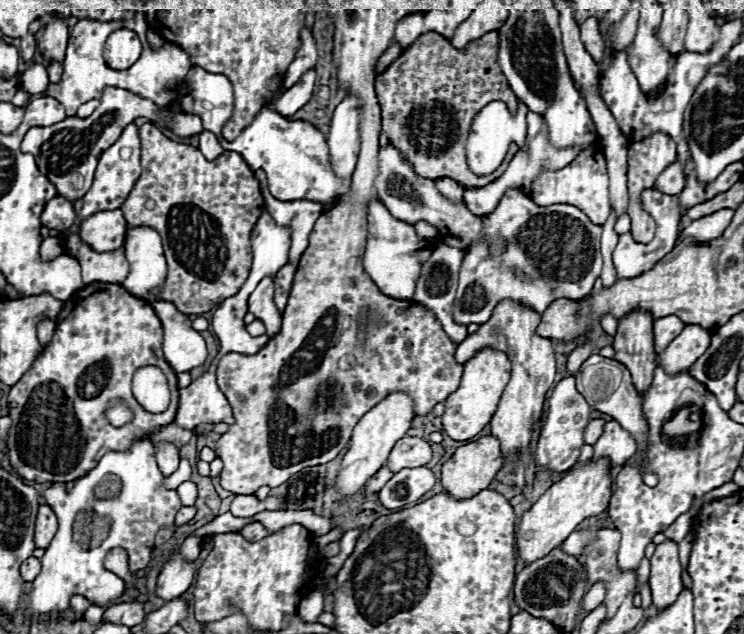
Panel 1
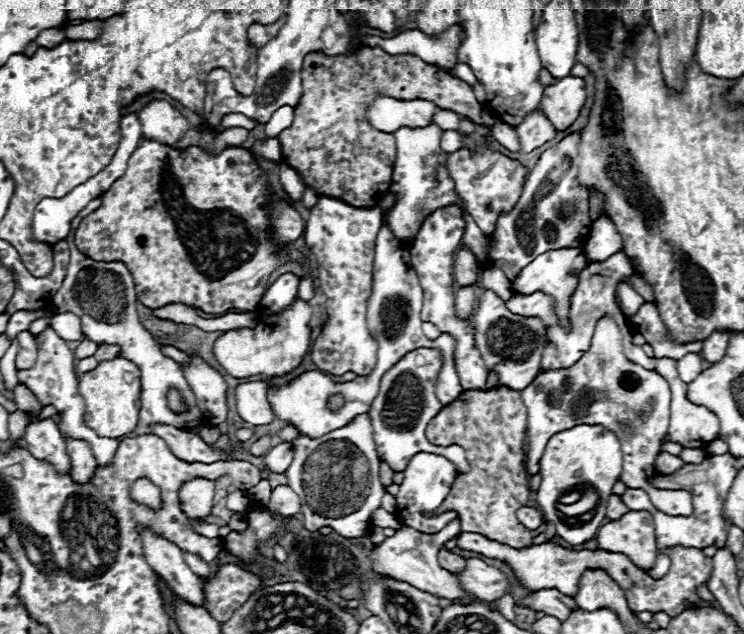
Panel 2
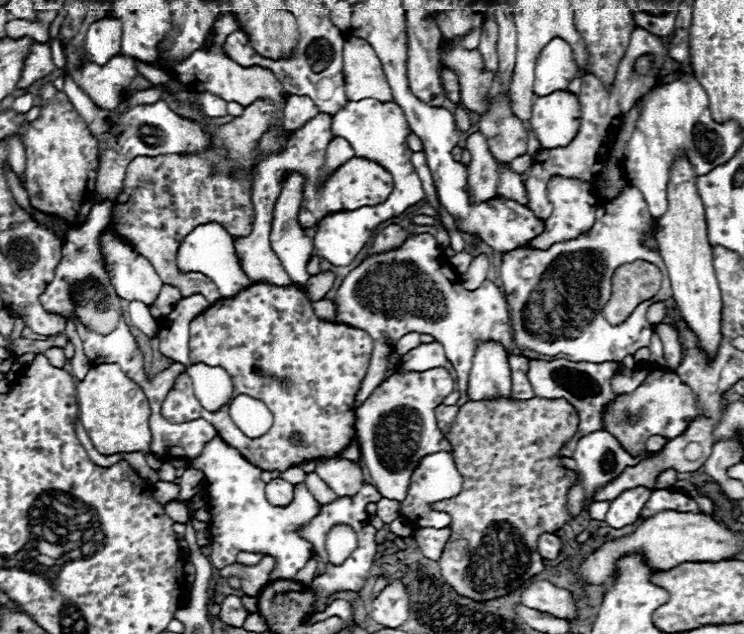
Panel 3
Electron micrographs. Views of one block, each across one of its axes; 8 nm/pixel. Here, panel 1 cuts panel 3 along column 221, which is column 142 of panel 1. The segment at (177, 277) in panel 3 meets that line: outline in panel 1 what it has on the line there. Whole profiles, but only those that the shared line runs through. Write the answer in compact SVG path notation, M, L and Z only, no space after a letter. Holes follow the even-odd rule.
M152 122L140 126L142 140L142 176L134 184L126 202L122 204L124 218L130 226L150 226L164 242L164 256L168 262L166 280L160 292L140 296L154 304L158 300L172 302L184 314L204 314L218 306L226 296L238 292L252 266L250 234L254 224L264 212L264 198L258 188L258 180L248 164L236 152L224 152L216 160L206 160L202 152L188 144L178 144L166 138Z

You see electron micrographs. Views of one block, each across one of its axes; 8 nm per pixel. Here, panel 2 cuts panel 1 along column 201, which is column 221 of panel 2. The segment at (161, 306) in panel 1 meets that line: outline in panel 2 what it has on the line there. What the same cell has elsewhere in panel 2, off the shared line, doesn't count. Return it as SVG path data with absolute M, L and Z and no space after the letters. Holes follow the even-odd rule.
M296 298L288 308L280 310L278 314L260 316L256 328L240 328L240 330L226 330L220 338L216 338L212 350L218 364L232 376L254 376L264 374L266 378L284 376L286 372L294 370L308 352L310 346L310 320L312 308L308 302Z

